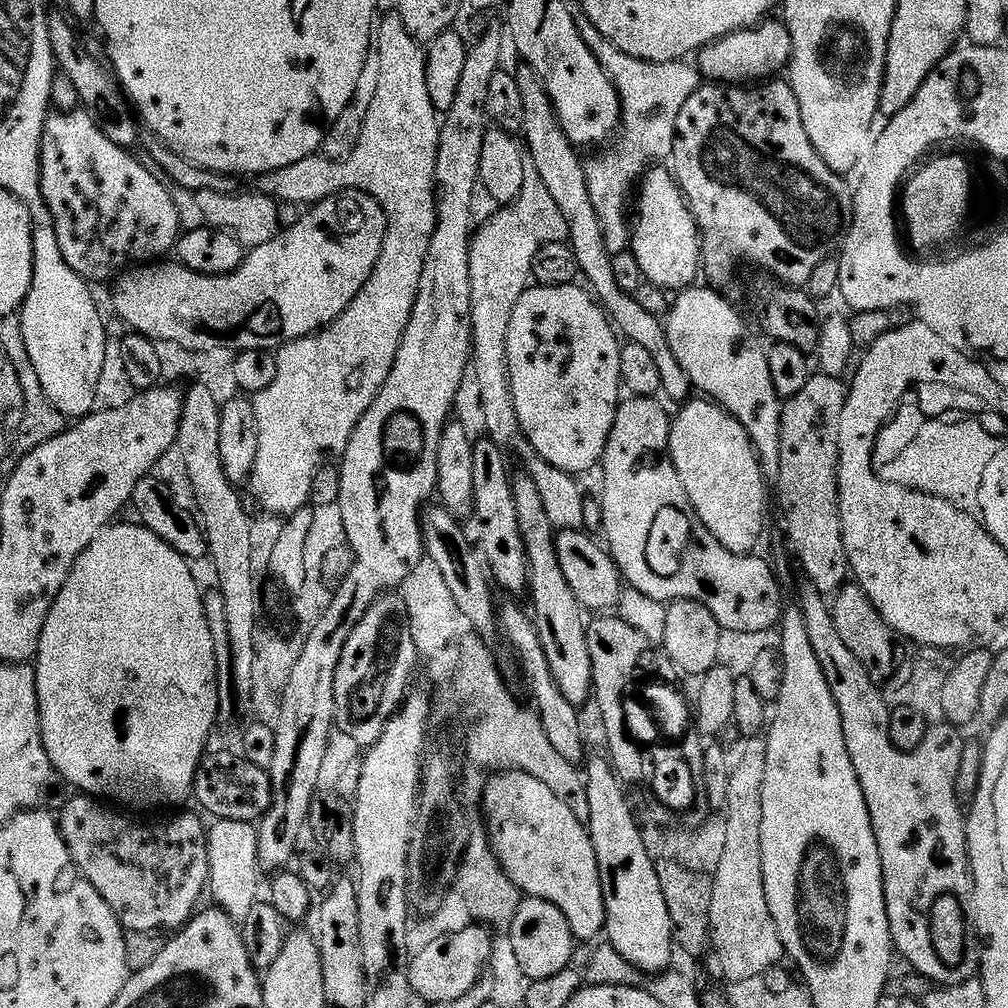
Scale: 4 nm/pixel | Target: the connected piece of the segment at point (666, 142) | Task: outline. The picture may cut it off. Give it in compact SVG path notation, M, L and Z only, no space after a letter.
M579 10L573 11L574 26L578 26L578 34L590 46L590 50L598 58L599 64L616 88L619 94L621 107L621 127L616 155L600 156L585 163L587 190L590 191L591 201L594 204L595 212L598 214L602 226L604 242L607 250L612 255L625 252L631 245L631 227L626 226L626 200L628 194L638 179L641 179L645 172L654 165L667 161L673 152L673 142L676 137L678 114L682 114L682 106L686 106L686 98L694 94L697 88L701 87L702 77L695 67L692 68L688 62L673 62L671 64L651 64L649 60L639 60L632 55L618 50L614 42L610 42L602 33L596 29L594 22L586 18L586 14Z

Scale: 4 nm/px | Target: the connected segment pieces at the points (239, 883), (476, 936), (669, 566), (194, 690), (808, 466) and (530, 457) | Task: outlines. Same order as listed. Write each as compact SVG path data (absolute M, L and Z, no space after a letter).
M218 820L208 833L208 853L210 854L210 874L208 875L208 894L217 907L223 909L233 920L242 922L258 903L257 858L259 829L253 823Z
M471 926L438 938L432 945L419 949L408 961L408 977L413 993L419 999L421 996L426 1003L436 1006L443 1006L446 1002L458 1002L458 998L462 998L462 994L469 992L479 982L480 977L485 975L489 960L492 958L493 941L494 936L489 929L483 926Z
M628 398L616 412L602 461L604 501L600 508L604 511L607 551L619 568L621 577L627 583L629 580L636 587L633 589L647 600L697 600L699 604L706 606L706 610L710 610L710 614L714 614L721 629L726 632L757 634L756 632L768 632L771 628L773 631L786 611L780 584L776 581L771 566L766 561L759 560L759 555L739 556L726 550L697 518L682 486L682 478L678 478L671 456L665 454L670 442L672 420L670 412L668 416L667 410L658 401L656 398Z
M116 522L104 528L98 534L98 538L94 538L94 542L90 542L90 546L82 550L78 562L74 562L74 570L70 570L66 578L66 586L62 586L46 618L46 626L42 626L42 638L38 642L38 650L34 657L42 742L46 746L46 754L50 758L55 775L63 783L71 784L77 793L99 798L125 809L176 810L184 806L179 804L193 799L196 771L209 751L208 739L212 736L212 727L218 724L219 682L216 679L214 639L211 638L210 626L207 625L204 613L202 589L196 585L196 576L192 573L193 565L180 553L175 552L165 540L154 535L150 529L136 522L120 523Z
M823 374L809 375L806 386L798 390L798 394L787 397L786 403L780 410L780 445L782 454L780 455L780 473L774 482L776 488L776 500L780 503L780 516L784 519L784 532L788 535L788 544L792 547L792 552L796 555L796 560L800 563L800 568L805 572L807 583L812 584L825 598L835 597L836 593L849 583L850 569L848 566L848 555L844 549L844 539L842 538L842 518L840 517L840 483L838 482L838 470L840 469L840 415L848 401L848 388L845 381L838 377L828 377Z
M522 144L521 165L524 172L522 191L514 203L499 209L480 231L473 235L470 274L472 275L472 358L475 395L480 395L478 410L484 416L484 431L494 443L516 448L523 471L534 478L534 486L546 506L553 529L580 530L584 525L584 496L576 485L575 475L558 470L546 462L522 438L518 414L514 410L508 363L506 362L506 334L510 330L510 314L521 294L531 285L534 258L546 245L563 243L568 223L554 198L546 188L534 163L534 154Z

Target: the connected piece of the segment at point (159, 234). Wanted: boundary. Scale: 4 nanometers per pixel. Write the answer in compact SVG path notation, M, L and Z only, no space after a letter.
M83 110L49 115L40 147L40 185L46 206L50 206L50 214L54 218L54 230L58 230L62 258L66 258L68 265L76 272L83 272L84 276L106 276L120 264L155 255L172 243L179 214L171 201L169 185L150 174L129 149L110 142L95 120Z

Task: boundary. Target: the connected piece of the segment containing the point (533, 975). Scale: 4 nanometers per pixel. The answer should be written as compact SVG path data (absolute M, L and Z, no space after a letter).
M533 896L521 899L518 914L510 929L510 939L514 946L515 957L525 975L531 980L552 978L571 965L572 952L578 941L570 930L570 922L558 906Z

